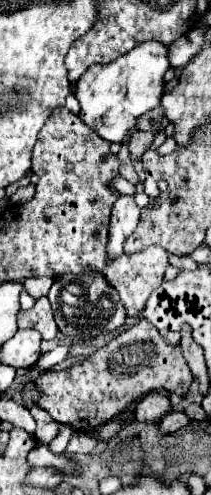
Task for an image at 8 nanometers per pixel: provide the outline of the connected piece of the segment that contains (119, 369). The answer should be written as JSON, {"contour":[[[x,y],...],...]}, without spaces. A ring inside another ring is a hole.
{"contour":[[[141,319],[131,329],[123,331],[105,347],[95,351],[93,365],[73,365],[65,371],[39,375],[35,387],[39,391],[37,405],[45,409],[51,419],[89,433],[119,417],[133,401],[143,399],[149,391],[165,389],[187,397],[191,383],[193,375],[183,359],[181,347],[169,345],[151,323]]]}

